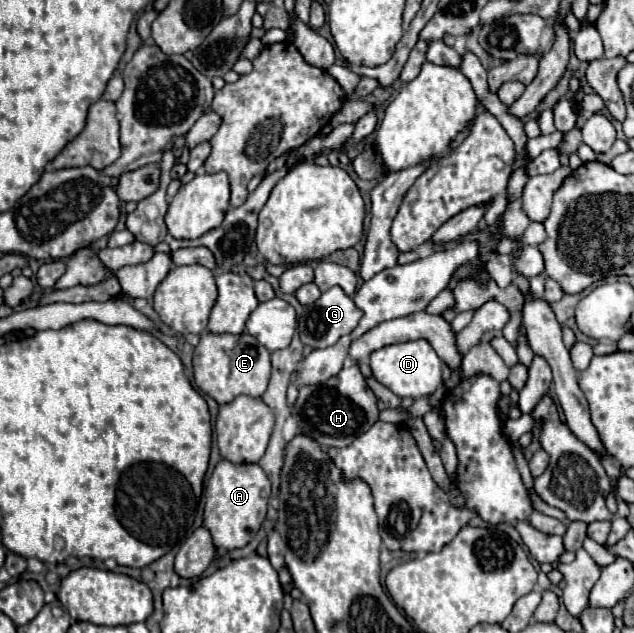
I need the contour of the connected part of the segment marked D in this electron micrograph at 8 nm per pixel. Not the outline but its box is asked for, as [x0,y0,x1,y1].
[371,339,441,399]

